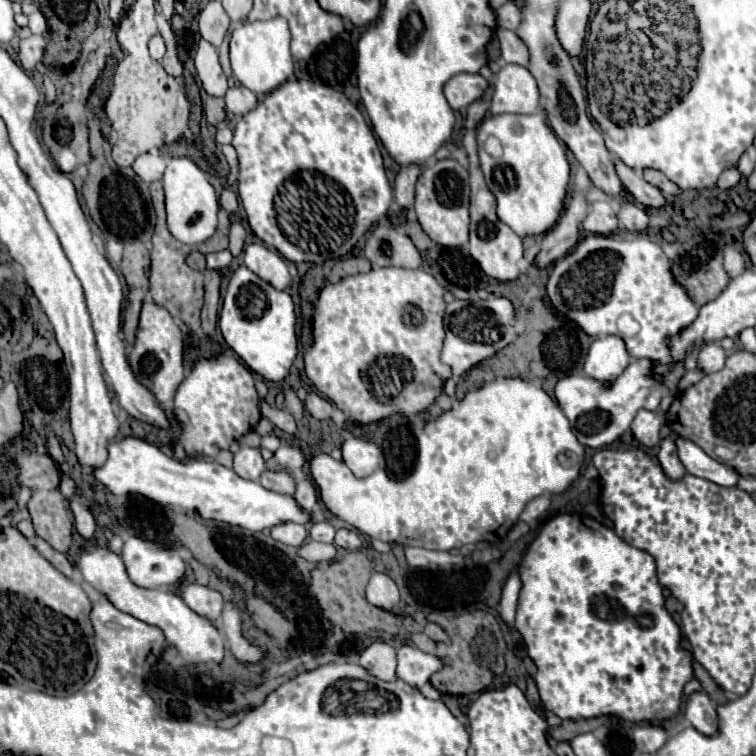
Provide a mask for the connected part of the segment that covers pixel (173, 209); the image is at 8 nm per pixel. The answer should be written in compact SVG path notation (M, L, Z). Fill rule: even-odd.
M172 157L164 171L164 191L166 191L166 213L168 213L168 229L170 233L188 245L202 243L210 239L218 225L218 197L206 173L186 157Z

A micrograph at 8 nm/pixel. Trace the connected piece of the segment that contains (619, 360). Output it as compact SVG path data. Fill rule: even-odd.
M616 335L594 339L586 363L584 373L602 385L612 385L628 367L630 355L624 347L624 341Z

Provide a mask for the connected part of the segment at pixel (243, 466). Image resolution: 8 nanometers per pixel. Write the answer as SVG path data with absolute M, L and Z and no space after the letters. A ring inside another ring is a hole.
M240 447L240 451L234 455L234 471L244 477L244 479L252 479L258 481L260 475L264 473L264 459L260 449L254 447Z

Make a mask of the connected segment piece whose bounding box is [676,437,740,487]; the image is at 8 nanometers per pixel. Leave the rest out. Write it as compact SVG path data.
M680 437L676 445L678 445L678 457L690 475L708 479L720 487L736 487L740 475L736 473L734 467L710 457L696 443L688 439Z

